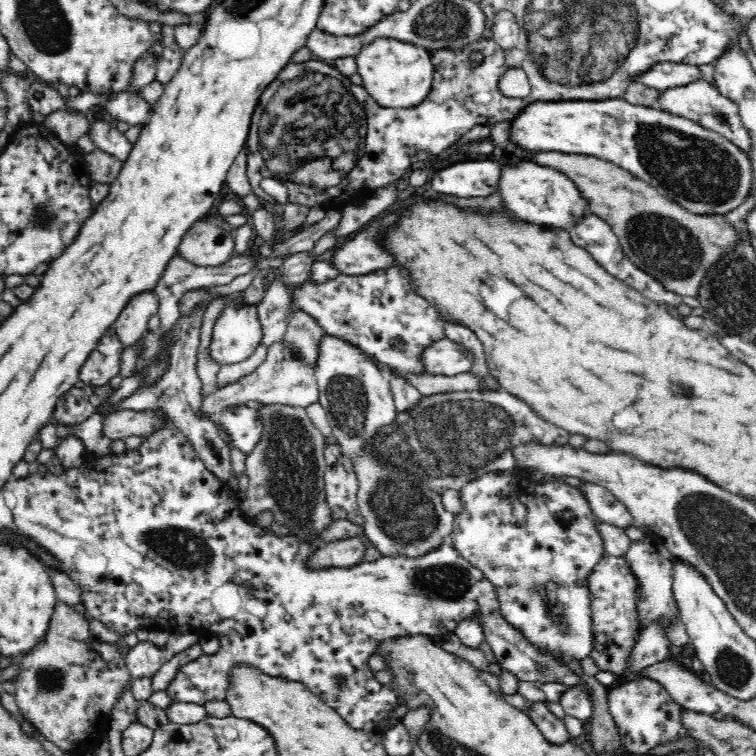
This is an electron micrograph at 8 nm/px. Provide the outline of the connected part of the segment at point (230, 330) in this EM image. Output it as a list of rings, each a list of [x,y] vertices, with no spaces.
[[[243,297],[234,298],[214,324],[210,355],[220,365],[242,362],[262,344],[262,336],[257,306]]]

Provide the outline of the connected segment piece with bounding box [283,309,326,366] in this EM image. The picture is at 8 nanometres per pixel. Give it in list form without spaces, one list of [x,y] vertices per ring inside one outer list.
[[[295,309],[288,318],[283,340],[294,347],[294,354],[315,366],[318,345],[324,335],[326,329],[314,317],[304,310]]]

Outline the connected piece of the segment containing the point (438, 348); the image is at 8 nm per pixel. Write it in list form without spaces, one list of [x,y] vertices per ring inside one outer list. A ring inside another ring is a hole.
[[[448,337],[434,342],[424,352],[422,358],[422,361],[426,363],[424,367],[434,375],[470,373],[474,364],[480,360],[480,357],[475,356],[472,347],[466,347],[464,343],[453,341]]]

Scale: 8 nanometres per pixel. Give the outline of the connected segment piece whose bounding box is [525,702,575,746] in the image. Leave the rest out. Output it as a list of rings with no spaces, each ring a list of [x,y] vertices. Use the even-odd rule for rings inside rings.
[[[532,702],[528,706],[525,714],[530,717],[533,724],[541,732],[545,740],[552,746],[562,746],[566,742],[575,742],[572,736],[568,734],[568,730],[563,720],[558,719],[550,712],[543,702]]]

